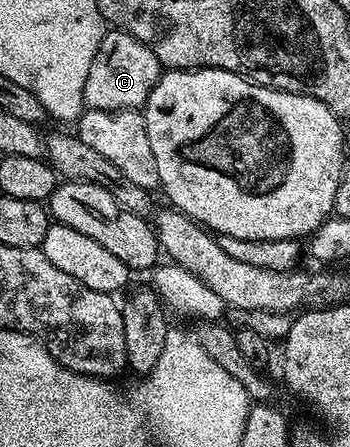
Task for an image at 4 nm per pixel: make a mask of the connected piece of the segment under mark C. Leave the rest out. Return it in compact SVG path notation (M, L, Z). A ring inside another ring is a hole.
M110 28L99 43L99 51L91 63L91 71L87 71L83 99L91 109L140 110L151 95L155 83L161 78L162 72L163 66L151 51L151 47L135 39L135 35L124 33L122 29Z

